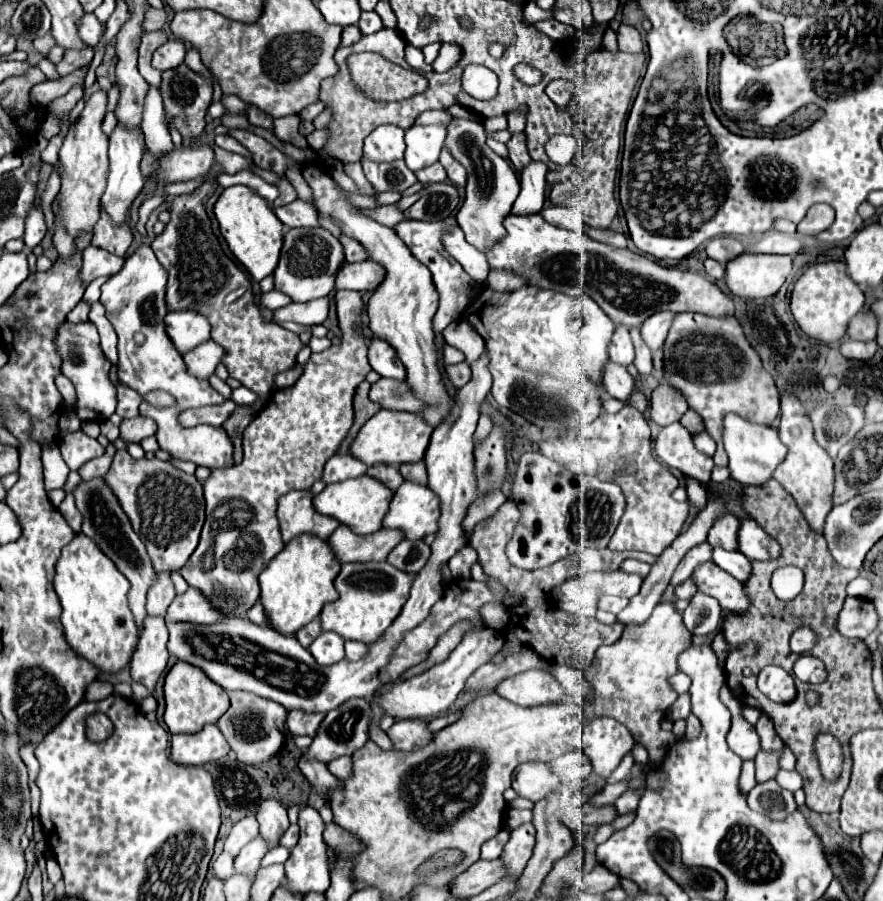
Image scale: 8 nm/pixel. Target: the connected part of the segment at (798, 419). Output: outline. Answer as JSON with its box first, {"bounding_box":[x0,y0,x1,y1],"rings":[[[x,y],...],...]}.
{"bounding_box":[774,393,834,531],"rings":[[[782,393],[780,399],[780,425],[778,425],[778,435],[780,441],[788,447],[788,455],[786,459],[776,467],[774,471],[774,479],[794,497],[798,509],[802,511],[802,515],[806,517],[808,525],[814,531],[822,531],[824,519],[832,509],[832,491],[834,491],[834,469],[832,469],[832,459],[828,457],[828,453],[816,443],[814,439],[814,431],[812,431],[812,423],[802,407],[802,403],[790,395],[790,393]]]}

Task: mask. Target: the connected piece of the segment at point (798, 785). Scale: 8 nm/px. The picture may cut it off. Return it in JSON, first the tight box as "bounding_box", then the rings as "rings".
{"bounding_box":[774,769,802,793],"rings":[[[780,769],[774,779],[776,779],[776,783],[780,787],[784,787],[784,789],[788,789],[792,793],[798,791],[798,789],[802,789],[802,777],[800,777],[798,771],[784,771],[784,769]]]}

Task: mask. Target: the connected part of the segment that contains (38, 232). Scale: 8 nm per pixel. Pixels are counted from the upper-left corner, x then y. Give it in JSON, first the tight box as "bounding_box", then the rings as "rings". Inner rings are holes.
{"bounding_box":[24,205,46,249],"rings":[[[34,205],[26,217],[26,233],[24,233],[24,243],[26,247],[34,249],[42,237],[46,235],[46,221],[44,221],[44,213],[38,205]]]}

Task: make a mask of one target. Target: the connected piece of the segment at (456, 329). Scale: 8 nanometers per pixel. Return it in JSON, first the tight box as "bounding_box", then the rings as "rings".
{"bounding_box":[444,321,484,365],"rings":[[[458,321],[452,323],[444,331],[444,341],[456,349],[460,349],[466,357],[466,363],[470,365],[472,361],[478,361],[484,353],[484,339],[468,325],[468,321]]]}

